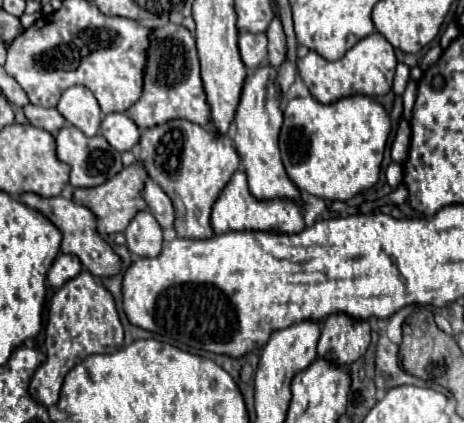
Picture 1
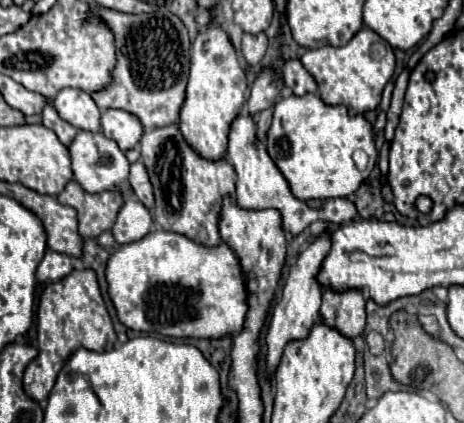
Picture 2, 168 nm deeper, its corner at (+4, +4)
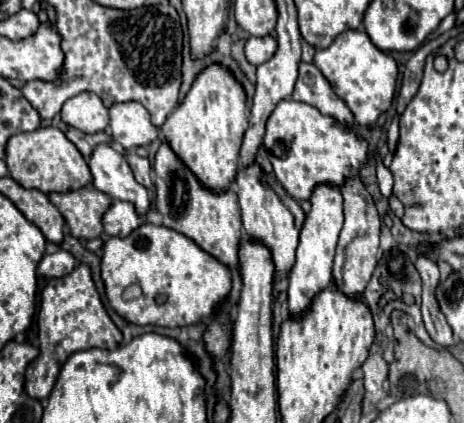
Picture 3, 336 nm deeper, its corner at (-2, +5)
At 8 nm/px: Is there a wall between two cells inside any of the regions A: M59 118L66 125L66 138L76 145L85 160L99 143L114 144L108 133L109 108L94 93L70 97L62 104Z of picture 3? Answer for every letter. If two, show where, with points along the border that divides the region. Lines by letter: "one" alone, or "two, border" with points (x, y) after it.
A: two, border (66, 127), (69, 125), (91, 133), (99, 130), (107, 131)

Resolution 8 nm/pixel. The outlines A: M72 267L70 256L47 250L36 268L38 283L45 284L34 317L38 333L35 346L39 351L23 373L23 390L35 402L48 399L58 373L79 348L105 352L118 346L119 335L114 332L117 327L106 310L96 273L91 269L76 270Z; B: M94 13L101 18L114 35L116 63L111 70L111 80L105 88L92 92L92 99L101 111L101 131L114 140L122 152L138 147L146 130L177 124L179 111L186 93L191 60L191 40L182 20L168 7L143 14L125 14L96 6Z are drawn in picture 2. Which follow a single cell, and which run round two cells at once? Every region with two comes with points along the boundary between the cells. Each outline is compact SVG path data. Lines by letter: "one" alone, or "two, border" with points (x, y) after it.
A: two, border (73, 269), (63, 277), (45, 284)
B: two, border (101, 111), (110, 107), (125, 109), (139, 120), (145, 130)

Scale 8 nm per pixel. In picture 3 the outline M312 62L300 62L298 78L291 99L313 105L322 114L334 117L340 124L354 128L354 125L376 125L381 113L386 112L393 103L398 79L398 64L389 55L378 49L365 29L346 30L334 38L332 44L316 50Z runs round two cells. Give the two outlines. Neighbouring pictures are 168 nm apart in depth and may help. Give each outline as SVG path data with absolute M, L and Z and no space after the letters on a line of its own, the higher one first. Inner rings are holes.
M359 29L340 33L332 44L316 50L313 56L313 65L320 69L334 93L346 103L352 112L355 125L376 125L381 113L391 107L395 97L399 67L389 52L378 49L366 30Z
M300 62L298 78L291 99L313 105L322 114L334 117L340 124L354 128L355 120L346 103L334 93L332 86L313 62Z

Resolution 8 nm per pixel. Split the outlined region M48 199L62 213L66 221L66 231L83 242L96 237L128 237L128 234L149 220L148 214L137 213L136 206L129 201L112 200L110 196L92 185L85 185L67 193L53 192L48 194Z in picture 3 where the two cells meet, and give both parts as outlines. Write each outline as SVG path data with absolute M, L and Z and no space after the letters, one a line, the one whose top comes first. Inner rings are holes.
M92 185L67 193L53 192L48 199L59 209L66 221L66 231L83 242L104 237L102 218L113 200Z
M113 200L102 218L104 237L128 237L128 234L148 220L149 215L137 213L136 206L129 201Z

